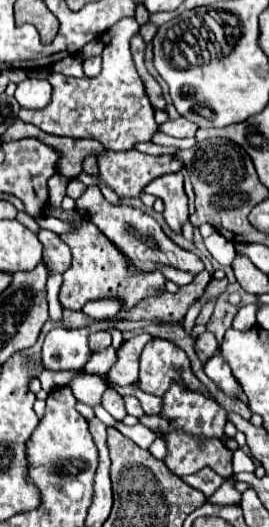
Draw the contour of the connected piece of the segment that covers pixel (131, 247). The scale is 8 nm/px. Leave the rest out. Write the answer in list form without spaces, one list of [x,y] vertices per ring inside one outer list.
[[[90,185],[84,191],[84,195],[76,201],[76,211],[82,217],[90,219],[112,241],[112,245],[118,247],[118,251],[130,261],[130,265],[134,265],[142,273],[150,273],[154,269],[154,263],[168,265],[168,267],[188,271],[188,273],[200,273],[204,269],[204,263],[200,261],[200,257],[190,251],[184,251],[174,241],[170,241],[170,237],[166,237],[166,233],[162,231],[160,223],[154,217],[124,203],[120,205],[108,203],[104,195],[100,193],[98,185]]]

